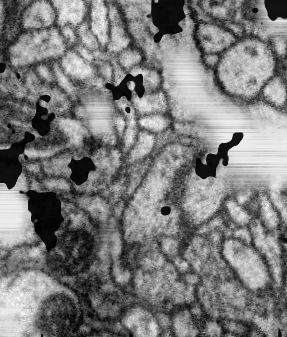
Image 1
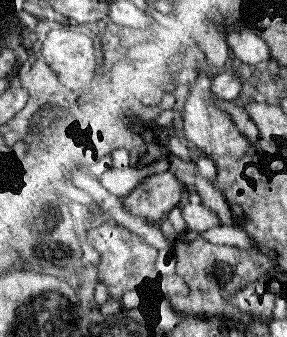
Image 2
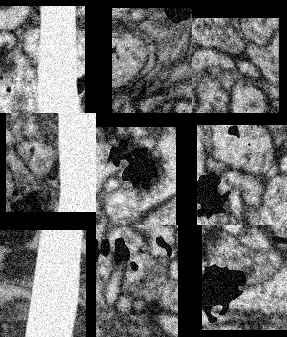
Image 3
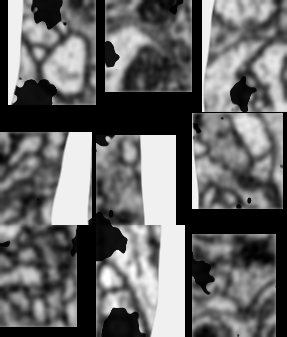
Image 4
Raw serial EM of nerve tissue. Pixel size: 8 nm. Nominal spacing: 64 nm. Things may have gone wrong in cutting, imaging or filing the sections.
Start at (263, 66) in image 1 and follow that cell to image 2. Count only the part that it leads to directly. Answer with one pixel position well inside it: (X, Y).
(226, 87)

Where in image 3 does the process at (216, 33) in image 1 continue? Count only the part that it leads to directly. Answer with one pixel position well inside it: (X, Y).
(202, 59)

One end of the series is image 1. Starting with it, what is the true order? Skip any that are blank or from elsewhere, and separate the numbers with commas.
1, 4, 3, 2

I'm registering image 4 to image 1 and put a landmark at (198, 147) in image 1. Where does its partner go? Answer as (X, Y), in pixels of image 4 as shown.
(230, 35)

